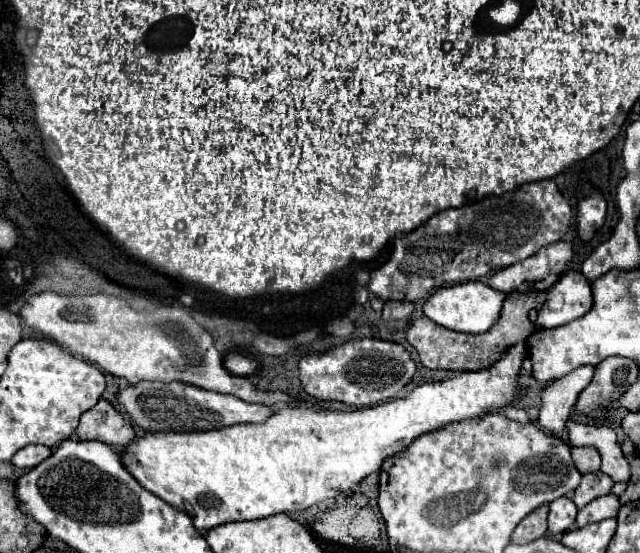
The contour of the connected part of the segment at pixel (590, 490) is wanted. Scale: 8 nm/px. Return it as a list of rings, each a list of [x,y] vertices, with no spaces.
[[[598,471],[598,473],[586,473],[580,481],[580,485],[574,491],[574,503],[578,509],[582,509],[584,505],[588,505],[590,501],[594,501],[596,497],[608,495],[614,487],[614,479],[608,477],[606,473]]]

